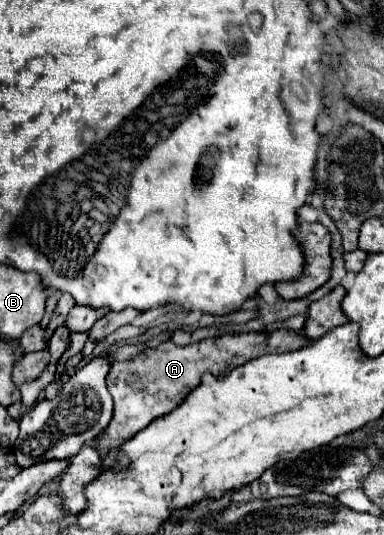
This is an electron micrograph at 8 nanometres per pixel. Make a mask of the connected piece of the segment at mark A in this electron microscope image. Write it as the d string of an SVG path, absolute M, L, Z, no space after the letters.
M280 328L274 332L226 334L220 338L202 340L188 346L176 346L174 342L164 342L158 348L146 350L144 354L136 356L134 360L114 362L106 376L108 390L114 398L114 418L112 418L112 424L102 432L98 440L98 446L96 446L98 452L102 454L102 458L108 458L136 432L144 430L152 420L172 412L192 392L192 388L200 384L202 370L210 370L210 374L222 376L234 370L236 366L242 366L248 360L258 358L262 354L290 352L290 350L304 348L308 344L312 344L312 340L306 338L304 334Z

